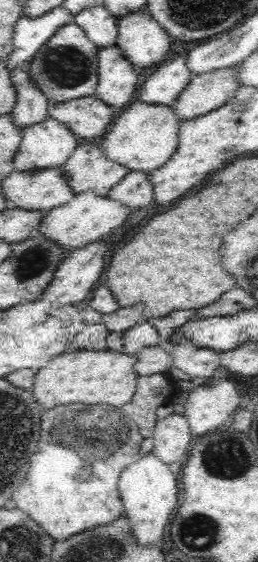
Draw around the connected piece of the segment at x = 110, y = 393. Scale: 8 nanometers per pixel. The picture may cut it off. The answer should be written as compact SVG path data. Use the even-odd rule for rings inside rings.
M71 349L53 357L43 368L36 371L33 394L43 408L53 408L78 402L81 404L105 403L122 407L135 396L138 374L135 373L136 355L112 350Z

